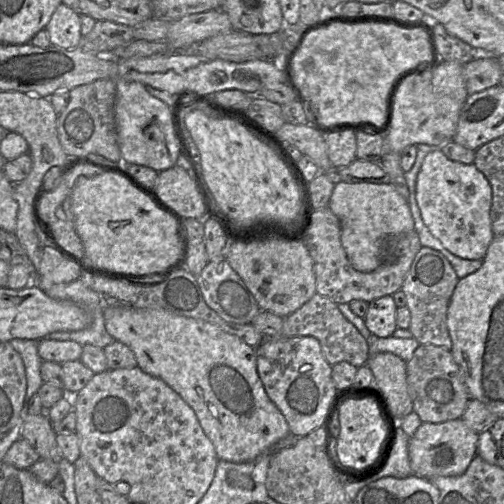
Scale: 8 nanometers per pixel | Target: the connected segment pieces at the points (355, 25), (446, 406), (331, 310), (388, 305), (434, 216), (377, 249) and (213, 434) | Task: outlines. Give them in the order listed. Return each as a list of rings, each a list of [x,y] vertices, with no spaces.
[[[337,21],[311,32],[294,52],[289,63],[290,77],[310,103],[320,125],[368,120],[381,125],[385,119],[385,103],[389,87],[402,71],[432,60],[428,33],[419,27],[400,27],[376,21]]]
[[[421,344],[406,363],[406,380],[413,411],[425,423],[441,423],[462,417],[470,400],[459,366],[451,352],[432,344]]]
[[[317,292],[299,309],[283,317],[281,337],[312,336],[320,343],[326,361],[331,365],[348,362],[356,368],[366,365],[369,358],[367,340],[340,312],[336,303]]]
[[[391,295],[370,302],[364,321],[371,334],[379,338],[392,336],[398,328],[396,310],[397,307]]]
[[[441,149],[428,153],[417,175],[416,201],[424,224],[447,250],[463,259],[484,259],[495,237],[490,219],[492,188],[474,163],[452,161]]]
[[[338,182],[328,208],[339,219],[341,243],[352,267],[364,273],[374,271],[383,262],[388,238],[415,230],[408,201],[390,184]]]
[[[105,300],[103,316],[107,332],[133,351],[137,366],[164,381],[194,410],[218,459],[254,461],[290,433],[258,375],[256,347],[209,322],[163,308],[135,308]]]

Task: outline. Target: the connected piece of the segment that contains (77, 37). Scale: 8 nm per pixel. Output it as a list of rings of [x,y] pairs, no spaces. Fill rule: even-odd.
[[[60,4],[45,27],[51,45],[64,49],[79,47],[82,41],[80,16],[65,4]]]

